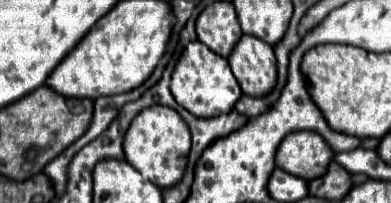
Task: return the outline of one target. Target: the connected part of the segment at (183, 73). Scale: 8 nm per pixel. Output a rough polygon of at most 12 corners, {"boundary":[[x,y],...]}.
{"boundary":[[191,42],[171,94],[193,116],[215,118],[243,96],[229,62]]}

